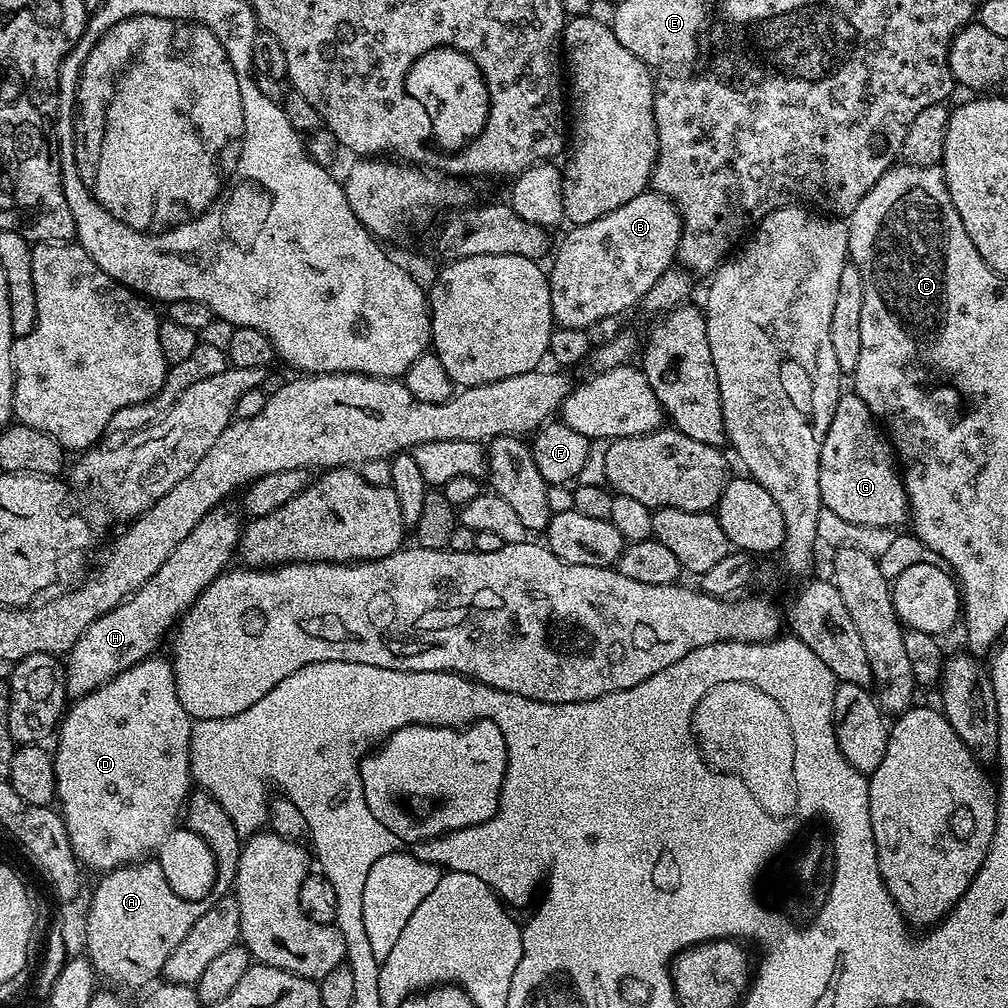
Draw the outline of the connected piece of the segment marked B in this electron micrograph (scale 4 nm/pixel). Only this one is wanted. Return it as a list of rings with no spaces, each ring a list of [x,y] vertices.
[[[645,190],[626,206],[618,206],[610,214],[602,218],[594,218],[594,222],[578,224],[567,229],[564,241],[555,245],[554,255],[551,257],[552,268],[548,272],[550,286],[550,306],[552,319],[562,328],[583,328],[587,330],[598,318],[620,316],[627,308],[632,308],[643,301],[644,295],[666,274],[666,270],[673,267],[676,260],[676,250],[682,234],[680,211],[670,200],[658,192]]]

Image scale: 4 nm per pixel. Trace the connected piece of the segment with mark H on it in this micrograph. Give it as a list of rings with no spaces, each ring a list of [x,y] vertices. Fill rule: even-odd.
[[[228,506],[211,508],[202,522],[198,522],[198,526],[194,526],[194,530],[178,542],[178,546],[174,546],[174,554],[162,562],[158,574],[154,574],[146,586],[133,592],[114,610],[98,617],[84,631],[82,638],[78,638],[66,656],[68,696],[85,696],[124,670],[130,670],[130,666],[149,659],[155,653],[152,651],[163,642],[164,635],[177,627],[178,621],[200,597],[202,590],[206,590],[206,586],[210,586],[210,582],[214,582],[233,563],[232,556],[234,560],[240,547],[241,531],[242,520]]]

